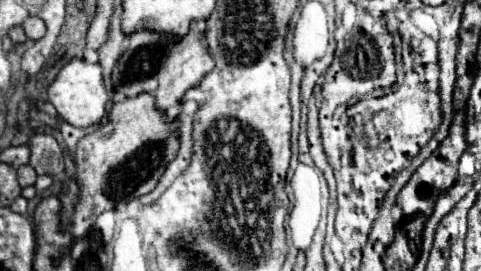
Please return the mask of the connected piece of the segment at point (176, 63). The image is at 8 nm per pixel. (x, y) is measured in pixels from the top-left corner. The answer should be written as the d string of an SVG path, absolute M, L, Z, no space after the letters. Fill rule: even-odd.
M192 23L190 35L184 35L184 37L176 37L176 35L168 35L168 33L162 35L162 33L156 33L152 29L140 29L140 31L134 31L130 35L128 49L122 53L118 65L112 71L112 83L114 83L114 89L122 91L126 97L136 97L138 93L144 93L144 91L154 95L156 107L166 111L174 103L178 103L188 89L198 85L202 81L202 77L208 75L212 69L214 69L214 59L208 51L208 45L206 45L206 33L200 31L196 23Z

